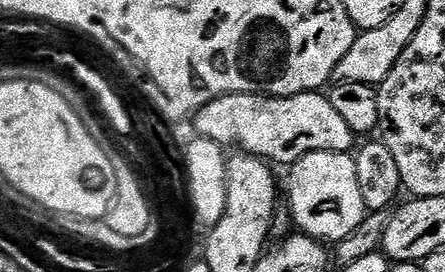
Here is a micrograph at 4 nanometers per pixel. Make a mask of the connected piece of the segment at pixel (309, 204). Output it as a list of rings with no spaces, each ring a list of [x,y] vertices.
[[[320,149],[318,153],[303,155],[288,170],[289,173],[289,209],[293,212],[296,228],[309,237],[316,237],[322,243],[336,243],[347,239],[361,223],[367,210],[363,195],[359,192],[359,179],[355,175],[355,160],[349,153],[330,153]]]

